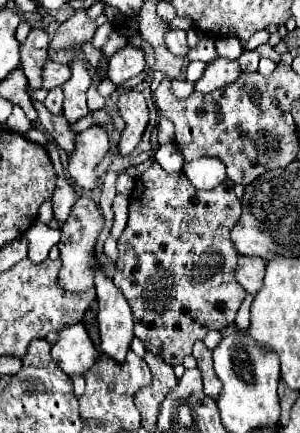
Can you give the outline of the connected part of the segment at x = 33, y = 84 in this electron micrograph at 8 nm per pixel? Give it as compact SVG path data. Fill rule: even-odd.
M31 29L27 41L21 45L21 69L27 77L27 91L41 89L41 71L47 61L49 37L43 29Z

